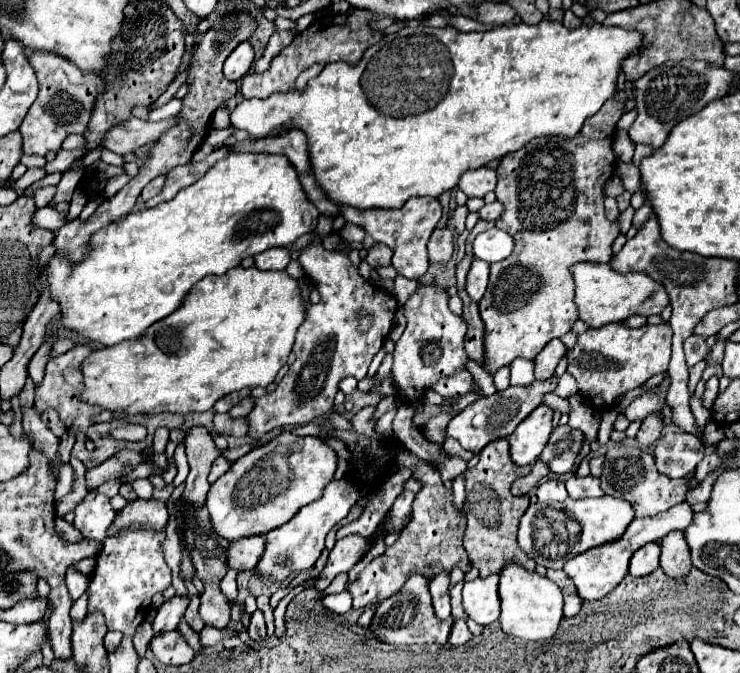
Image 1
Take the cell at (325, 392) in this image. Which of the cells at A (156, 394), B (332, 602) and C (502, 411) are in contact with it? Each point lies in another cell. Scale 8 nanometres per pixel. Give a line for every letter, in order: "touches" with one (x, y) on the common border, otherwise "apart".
A: touches (298, 327)
B: apart
C: apart

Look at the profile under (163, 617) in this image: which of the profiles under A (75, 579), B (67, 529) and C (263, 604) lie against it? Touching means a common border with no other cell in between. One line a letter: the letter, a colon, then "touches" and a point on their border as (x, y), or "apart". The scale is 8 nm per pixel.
A: apart
B: apart
C: apart

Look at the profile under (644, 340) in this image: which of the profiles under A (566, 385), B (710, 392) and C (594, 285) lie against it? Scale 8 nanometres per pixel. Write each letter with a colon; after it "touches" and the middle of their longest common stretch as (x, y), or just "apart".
A: touches (571, 375)
B: apart
C: touches (604, 324)

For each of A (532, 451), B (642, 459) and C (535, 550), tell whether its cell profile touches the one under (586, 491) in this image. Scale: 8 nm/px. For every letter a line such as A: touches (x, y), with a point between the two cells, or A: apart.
A: apart
B: touches (600, 486)
C: touches (585, 497)

